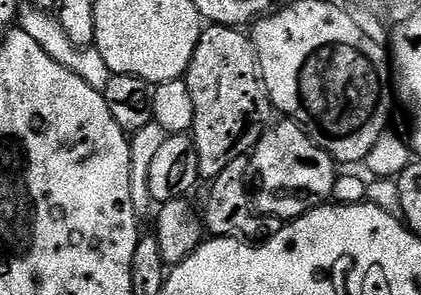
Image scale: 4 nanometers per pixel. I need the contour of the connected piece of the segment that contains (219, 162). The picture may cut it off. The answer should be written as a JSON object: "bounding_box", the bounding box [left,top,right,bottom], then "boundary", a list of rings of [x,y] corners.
{"bounding_box":[183,24,275,182],"boundary":[[[224,24],[206,27],[195,46],[189,71],[183,77],[195,101],[191,139],[197,147],[199,177],[205,182],[223,174],[235,158],[248,157],[275,116],[265,85],[261,83],[252,39],[241,32],[244,31],[240,27],[226,28]]]}

